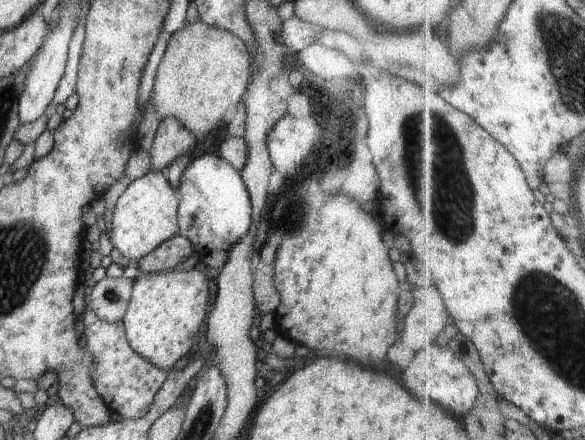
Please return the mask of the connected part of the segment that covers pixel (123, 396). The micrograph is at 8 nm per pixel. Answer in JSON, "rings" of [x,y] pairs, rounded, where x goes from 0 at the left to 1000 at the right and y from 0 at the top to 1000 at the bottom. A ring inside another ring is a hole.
{"rings":[[[154,702],[145,707],[137,725],[144,736],[140,761],[145,766],[145,786],[142,795],[157,807],[154,861],[171,911],[188,939],[200,939],[209,950],[229,955],[248,943],[267,889],[272,889],[277,870],[284,866],[287,843],[258,830],[229,802],[212,766],[209,730],[198,730],[198,734],[173,730]]]}

